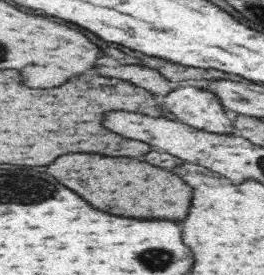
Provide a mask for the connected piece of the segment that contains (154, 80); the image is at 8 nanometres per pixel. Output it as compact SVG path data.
M97 65L95 71L98 71L99 75L103 75L103 77L129 81L129 83L145 89L148 94L155 95L155 97L165 97L173 90L183 87L183 83L171 83L171 81L163 79L163 75L159 75L157 71L137 67L137 65L123 65L123 67Z

